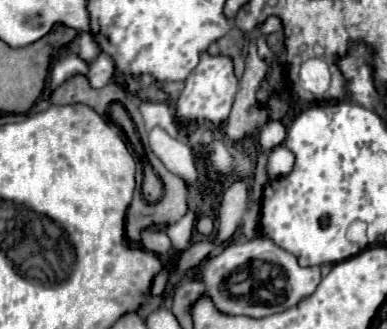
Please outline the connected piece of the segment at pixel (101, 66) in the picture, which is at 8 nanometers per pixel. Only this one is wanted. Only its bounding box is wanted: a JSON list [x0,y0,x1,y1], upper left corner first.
[87,52,115,88]

